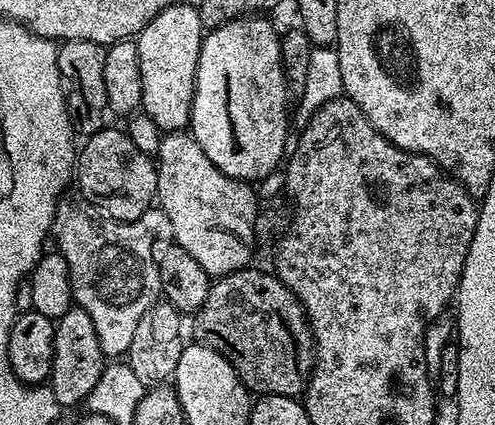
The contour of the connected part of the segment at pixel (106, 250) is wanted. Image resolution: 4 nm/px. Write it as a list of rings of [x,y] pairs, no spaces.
[[[81,196],[68,198],[60,199],[56,208],[57,221],[53,232],[56,238],[59,235],[57,250],[70,268],[72,301],[91,317],[104,355],[119,358],[129,352],[137,324],[160,295],[157,249],[172,239],[171,223],[158,206],[152,206],[148,212],[141,214],[141,218],[120,222],[104,216]]]

